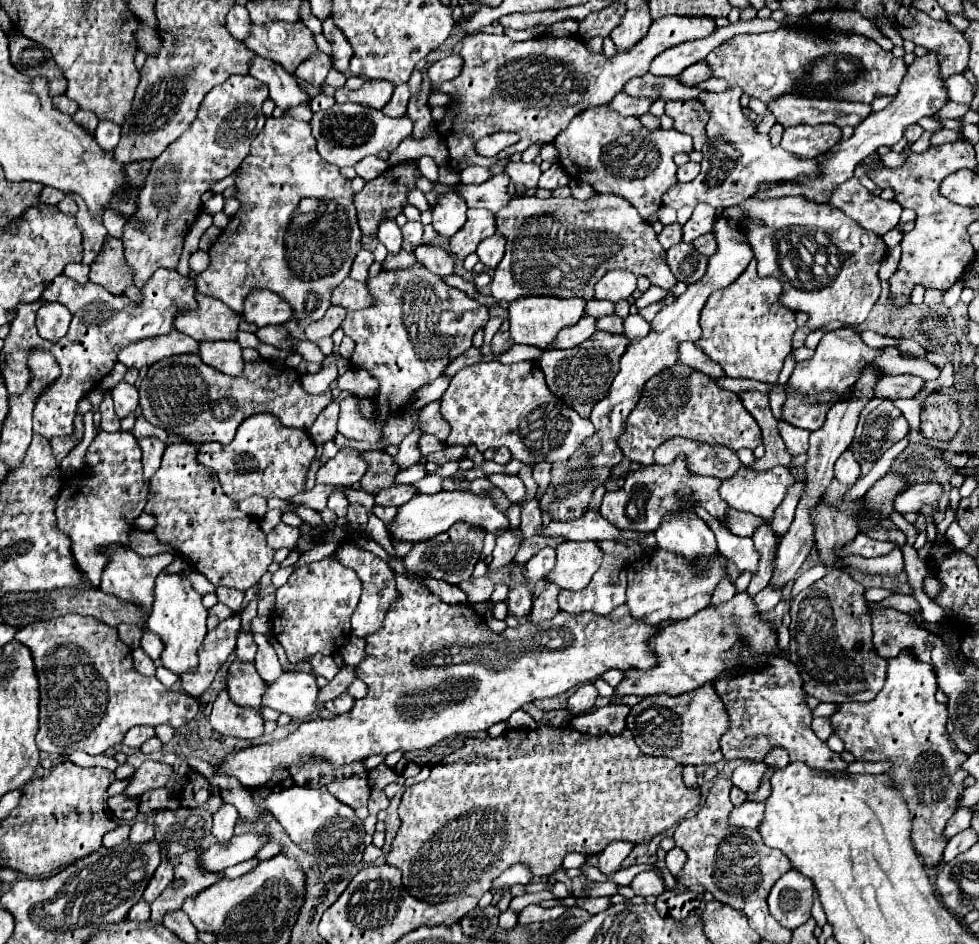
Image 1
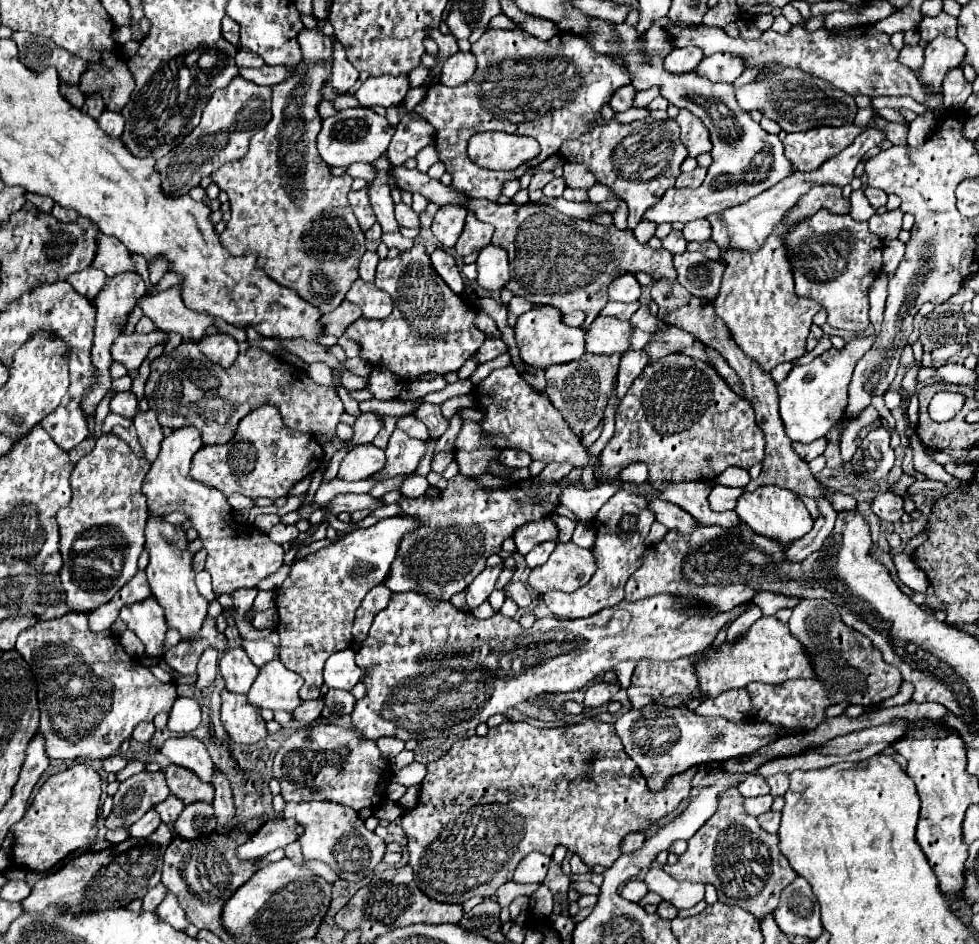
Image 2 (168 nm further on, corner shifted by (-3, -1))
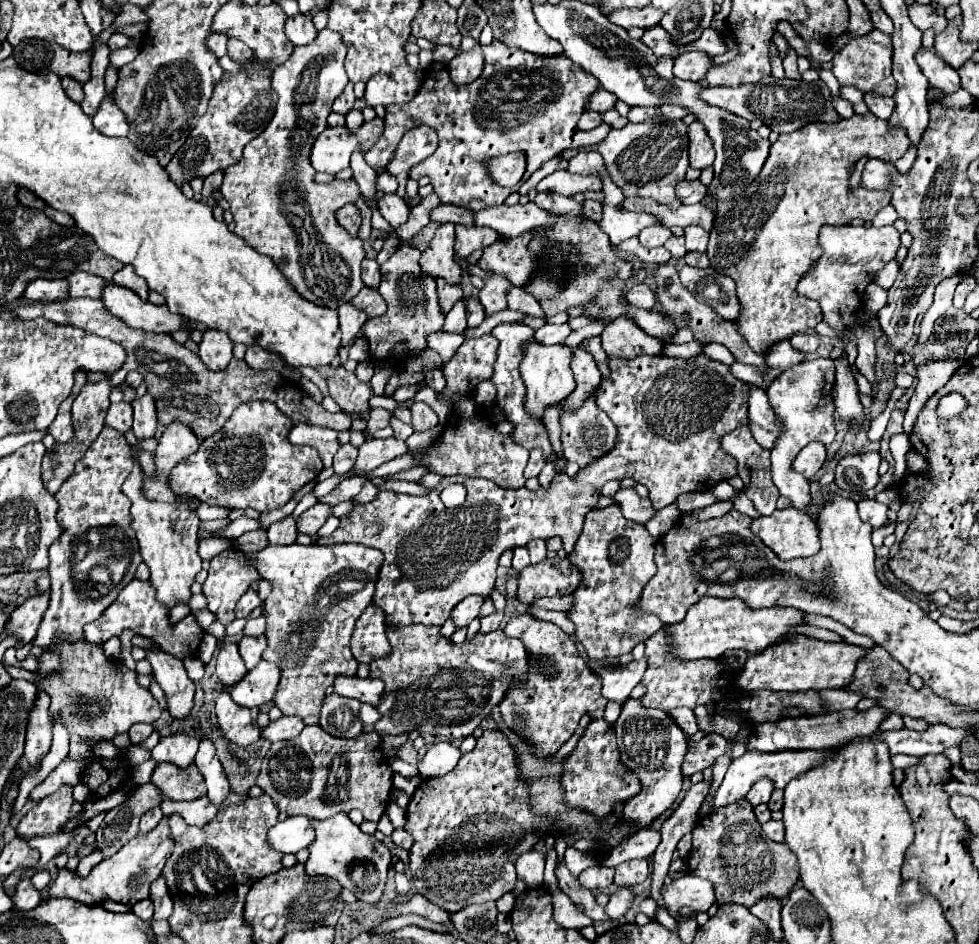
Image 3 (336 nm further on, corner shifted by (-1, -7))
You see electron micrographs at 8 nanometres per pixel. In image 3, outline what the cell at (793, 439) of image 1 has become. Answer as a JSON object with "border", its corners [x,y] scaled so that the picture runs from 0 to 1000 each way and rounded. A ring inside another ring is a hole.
{"border":[[[828,468],[820,479],[810,487],[810,498],[820,502],[822,508],[830,508],[830,504],[841,496],[845,485],[845,477],[839,468]]]}

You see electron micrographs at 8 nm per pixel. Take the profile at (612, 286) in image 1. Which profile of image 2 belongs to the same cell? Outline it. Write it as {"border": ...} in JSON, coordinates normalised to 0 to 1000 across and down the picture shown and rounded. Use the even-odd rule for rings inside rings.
{"border":[[[647,290],[632,292],[622,301],[622,318],[651,320],[653,316],[655,316],[655,303]]]}

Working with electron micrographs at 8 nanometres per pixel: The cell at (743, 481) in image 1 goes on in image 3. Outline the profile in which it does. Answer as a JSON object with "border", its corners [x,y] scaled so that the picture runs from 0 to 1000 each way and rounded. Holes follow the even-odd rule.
{"border":[[[812,538],[792,540],[788,547],[775,547],[767,553],[767,561],[802,593],[837,585],[835,557],[828,555],[826,547]]]}

